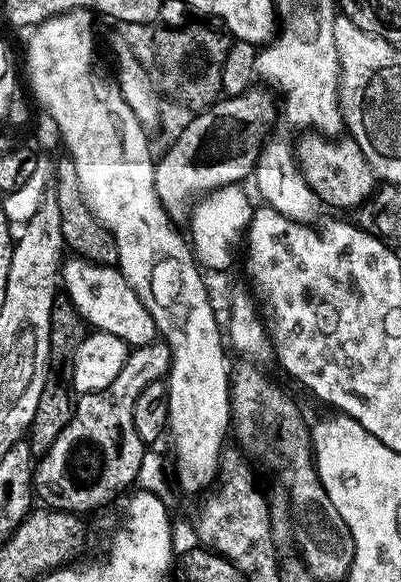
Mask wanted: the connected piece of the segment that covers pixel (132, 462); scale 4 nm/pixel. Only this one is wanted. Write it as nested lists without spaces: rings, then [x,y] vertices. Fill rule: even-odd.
[[[156,339],[147,345],[140,345],[132,348],[128,352],[125,359],[125,367],[121,367],[121,375],[117,375],[117,379],[113,379],[113,383],[109,383],[109,387],[105,387],[101,391],[93,391],[92,393],[82,394],[75,401],[75,414],[69,419],[69,423],[65,427],[65,431],[61,431],[61,435],[57,435],[57,439],[53,439],[53,447],[49,447],[49,451],[45,451],[38,458],[37,464],[33,469],[33,493],[36,498],[39,497],[44,506],[48,509],[63,509],[66,513],[77,513],[87,515],[90,509],[99,509],[106,501],[111,501],[126,485],[134,486],[136,484],[139,468],[141,467],[141,459],[145,452],[143,441],[137,435],[137,427],[133,427],[133,403],[137,399],[137,395],[141,395],[141,391],[145,391],[145,387],[150,381],[162,381],[166,378],[168,371],[171,369],[171,348],[167,346],[166,341]]]

